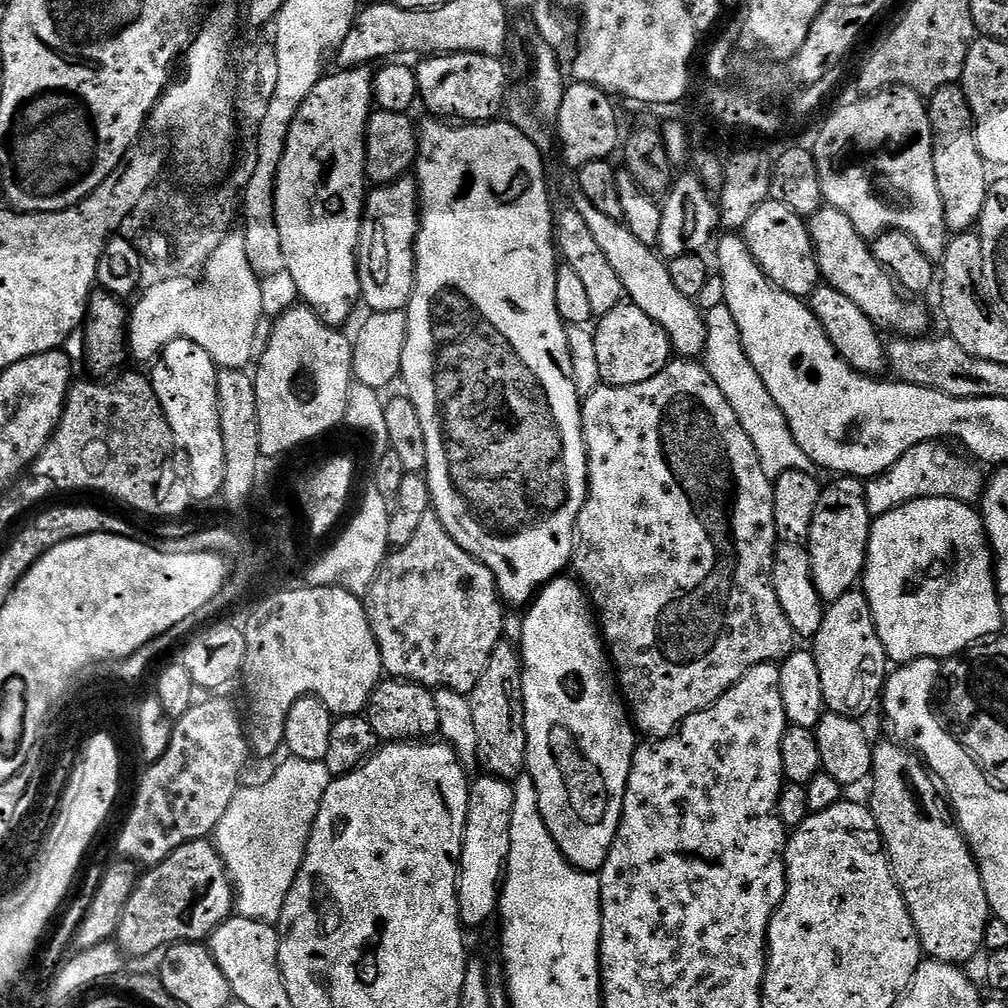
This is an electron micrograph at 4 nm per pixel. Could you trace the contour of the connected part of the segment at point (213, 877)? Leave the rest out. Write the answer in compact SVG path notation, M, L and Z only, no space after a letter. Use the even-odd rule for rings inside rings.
M211 839L195 840L186 846L178 846L174 854L167 856L160 864L151 865L145 872L148 873L145 876L143 873L136 881L136 888L130 894L124 912L120 915L120 925L114 937L125 957L148 956L151 952L159 953L181 942L207 941L214 929L233 915L232 879L228 877L226 866Z

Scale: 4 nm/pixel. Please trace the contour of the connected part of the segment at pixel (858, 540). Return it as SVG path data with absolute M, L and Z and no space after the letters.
M841 475L833 480L836 481L820 493L818 510L814 510L814 522L806 545L808 556L812 559L814 586L824 602L842 598L842 594L853 591L861 583L874 519L866 502L863 479Z

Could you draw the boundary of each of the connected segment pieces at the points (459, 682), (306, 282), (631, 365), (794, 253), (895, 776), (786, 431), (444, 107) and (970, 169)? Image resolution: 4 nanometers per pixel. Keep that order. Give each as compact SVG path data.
M432 510L426 514L426 518L422 518L421 524L418 525L418 531L414 533L414 538L410 538L410 542L406 542L406 546L389 551L383 566L374 578L374 582L368 587L368 594L363 597L363 602L364 613L368 615L372 633L378 642L384 672L393 680L407 680L413 684L420 684L429 690L445 688L470 694L474 690L474 686L478 686L478 678L482 678L482 670L486 670L486 662L490 662L490 654L494 654L494 646L502 643L506 608L502 603L500 593L496 591L494 574L485 564L474 559L466 550L462 550L462 546L458 546L458 542L454 542L454 538L450 538L446 526L442 526L442 522Z
M367 67L336 70L310 91L289 128L284 157L276 174L276 220L282 253L299 299L330 325L344 326L360 298L360 227L366 218L366 133L374 108L374 76Z
M621 302L614 306L614 310L610 310L610 314L599 317L594 335L600 379L609 388L634 386L654 378L654 374L658 374L670 363L673 355L666 330L662 330L662 326L658 326L658 322L654 322L646 310L631 302Z
M771 198L762 202L762 206L758 206L754 214L750 214L750 222L746 222L742 235L758 266L783 292L808 298L821 287L822 277L816 257L816 244L810 238L805 217L790 210L790 206Z
M889 742L877 743L872 749L871 784L872 817L876 820L876 828L884 842L896 885L900 887L900 893L904 896L908 913L916 927L923 955L947 964L967 965L967 960L974 959L984 948L984 935L990 919L988 899L976 857L968 848L968 842L959 827L950 819L949 805L942 799L937 781L917 753L902 744Z
M725 304L710 310L704 316L704 325L708 331L708 347L705 348L702 363L708 369L710 378L718 382L718 390L726 394L726 402L734 406L734 414L738 414L738 422L746 430L750 442L758 450L758 458L762 462L762 470L773 478L786 474L790 470L812 472L814 465L798 446L778 402L770 398L770 390L766 390L766 382L762 382L762 374L754 370L746 350L742 346L742 338L738 330L738 322L734 322L734 314Z
M450 53L429 55L415 65L416 81L420 87L419 99L429 108L431 115L448 122L487 124L495 121L509 103L508 72L499 56L484 53Z
M947 84L932 93L927 105L933 130L934 178L938 178L938 194L942 194L946 226L952 234L967 232L979 225L990 187L989 165L985 164L982 154L978 154L972 108L963 87L954 84Z

